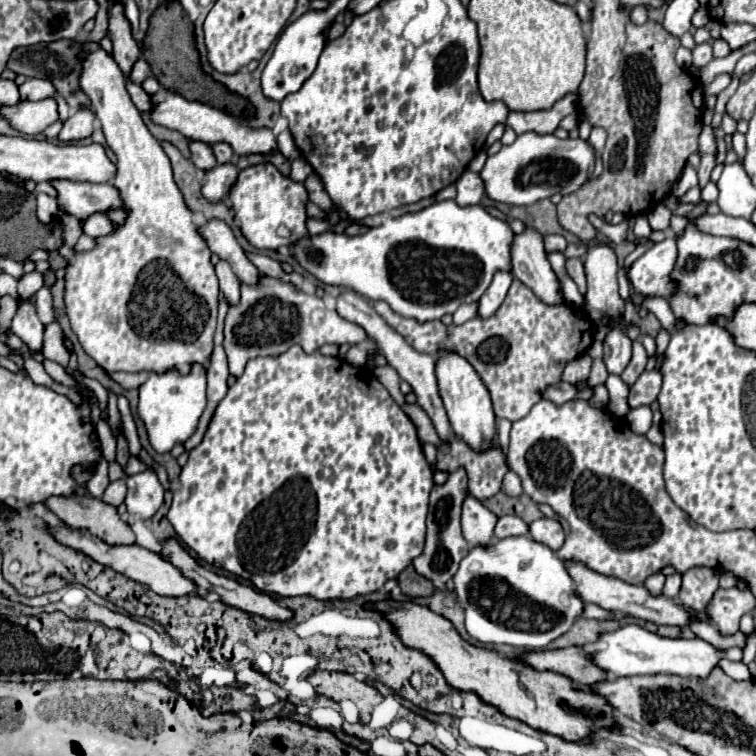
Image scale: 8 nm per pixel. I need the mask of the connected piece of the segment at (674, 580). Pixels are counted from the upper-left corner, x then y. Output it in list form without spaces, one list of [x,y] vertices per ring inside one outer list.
[[[672,574],[666,578],[666,584],[664,584],[664,596],[670,596],[670,598],[676,598],[678,596],[678,590],[680,590],[680,574]]]

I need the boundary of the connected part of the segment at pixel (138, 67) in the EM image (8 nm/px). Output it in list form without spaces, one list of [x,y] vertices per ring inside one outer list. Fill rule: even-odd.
[[[138,58],[138,60],[136,60],[136,64],[132,66],[132,72],[130,72],[128,80],[132,80],[134,84],[140,84],[140,82],[142,82],[142,80],[148,76],[148,72],[150,72],[148,62],[146,62],[144,58]]]

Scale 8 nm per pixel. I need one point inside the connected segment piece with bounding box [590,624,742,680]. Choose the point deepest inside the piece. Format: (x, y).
(630, 650)

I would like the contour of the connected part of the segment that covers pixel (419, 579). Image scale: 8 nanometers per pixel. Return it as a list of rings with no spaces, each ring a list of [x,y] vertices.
[[[408,566],[400,576],[398,576],[398,584],[402,588],[402,592],[410,598],[416,596],[432,596],[436,592],[436,588],[432,586],[432,582],[424,576],[420,576],[412,566]]]

